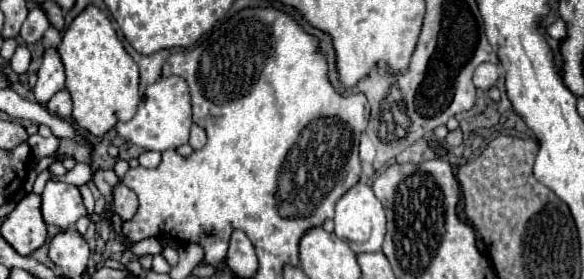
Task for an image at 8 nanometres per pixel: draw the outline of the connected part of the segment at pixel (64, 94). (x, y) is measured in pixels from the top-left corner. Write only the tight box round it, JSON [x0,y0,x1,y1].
[45,88,71,118]

